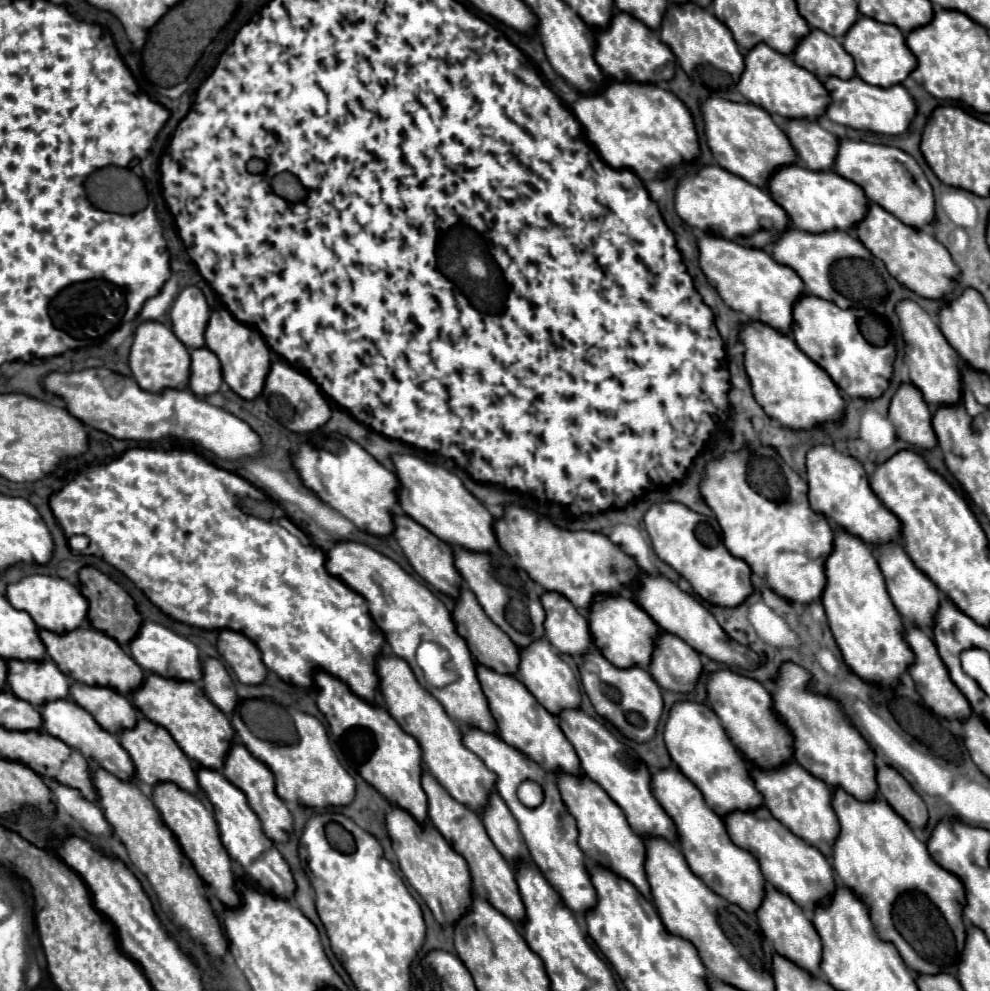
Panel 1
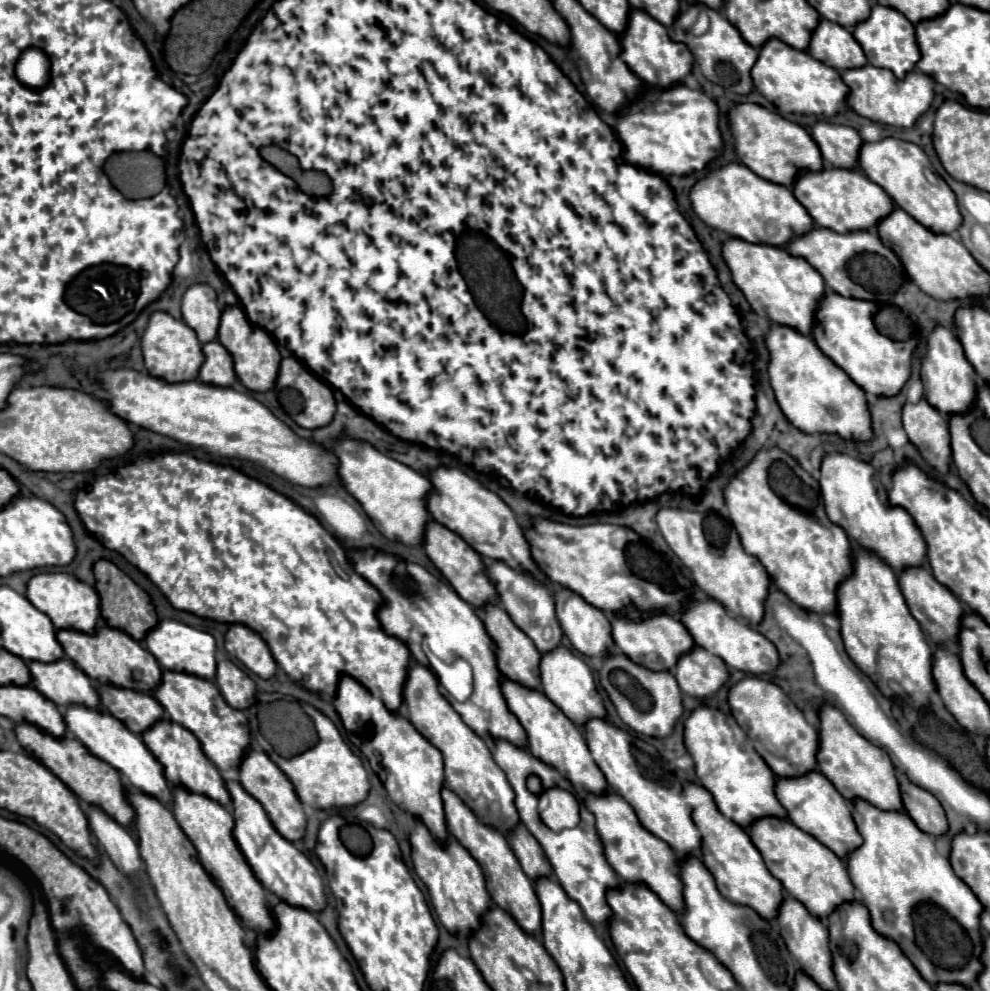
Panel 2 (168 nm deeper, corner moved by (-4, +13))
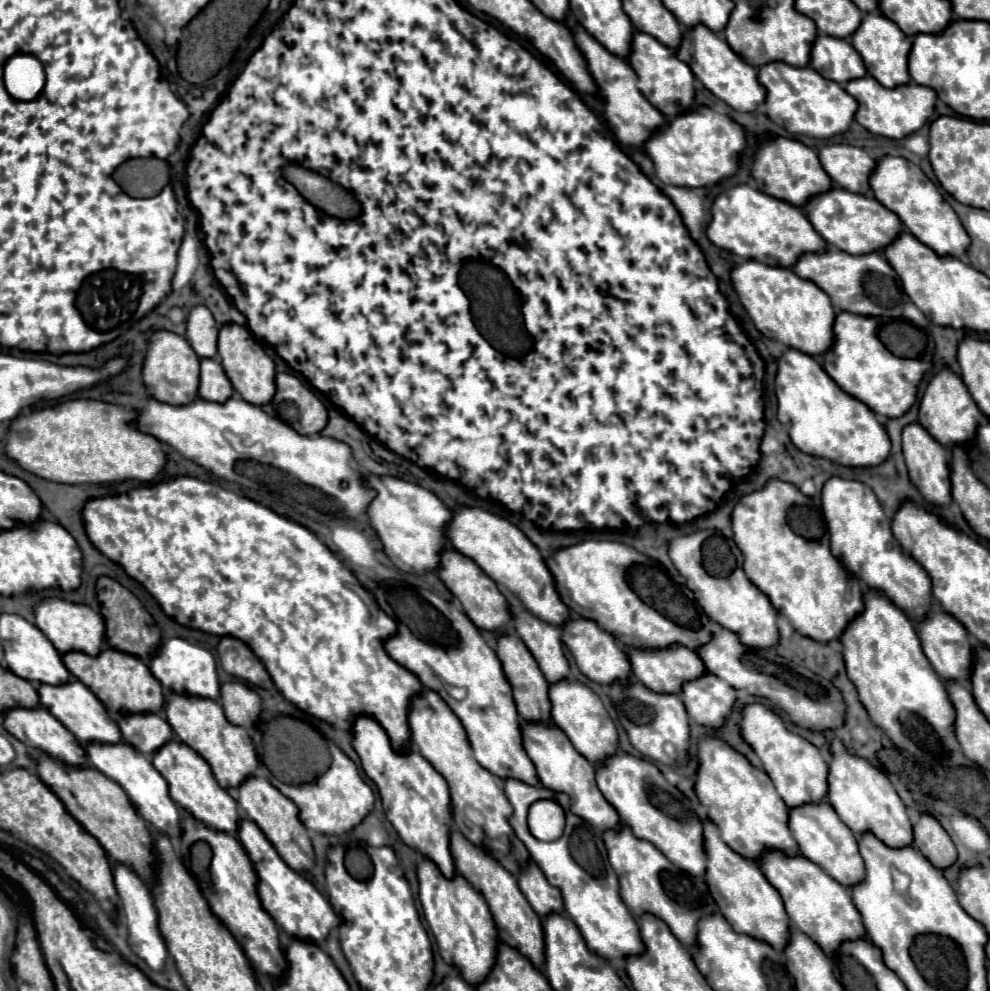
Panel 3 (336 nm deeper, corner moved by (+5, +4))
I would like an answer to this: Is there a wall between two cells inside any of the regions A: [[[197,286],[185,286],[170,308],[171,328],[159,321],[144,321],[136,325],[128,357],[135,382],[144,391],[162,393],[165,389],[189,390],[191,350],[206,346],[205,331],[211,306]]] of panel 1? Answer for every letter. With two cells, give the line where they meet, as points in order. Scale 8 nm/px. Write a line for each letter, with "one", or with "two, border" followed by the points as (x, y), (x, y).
A: two, border (171, 328), (175, 336), (191, 349)

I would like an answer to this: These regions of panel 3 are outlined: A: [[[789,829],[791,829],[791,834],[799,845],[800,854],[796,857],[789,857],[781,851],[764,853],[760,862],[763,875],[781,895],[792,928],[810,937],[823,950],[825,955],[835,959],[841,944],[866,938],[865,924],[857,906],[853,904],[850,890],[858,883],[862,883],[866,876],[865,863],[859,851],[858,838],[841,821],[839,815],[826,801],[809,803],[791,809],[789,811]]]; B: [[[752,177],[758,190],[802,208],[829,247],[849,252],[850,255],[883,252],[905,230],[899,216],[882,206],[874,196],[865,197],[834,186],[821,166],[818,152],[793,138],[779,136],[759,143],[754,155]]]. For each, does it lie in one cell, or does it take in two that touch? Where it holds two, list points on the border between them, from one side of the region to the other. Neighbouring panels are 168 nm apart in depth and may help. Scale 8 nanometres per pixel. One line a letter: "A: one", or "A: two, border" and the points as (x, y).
A: two, border (800, 853), (802, 856), (818, 864), (838, 882), (849, 888)
B: two, border (834, 186), (825, 192), (813, 196), (803, 208)

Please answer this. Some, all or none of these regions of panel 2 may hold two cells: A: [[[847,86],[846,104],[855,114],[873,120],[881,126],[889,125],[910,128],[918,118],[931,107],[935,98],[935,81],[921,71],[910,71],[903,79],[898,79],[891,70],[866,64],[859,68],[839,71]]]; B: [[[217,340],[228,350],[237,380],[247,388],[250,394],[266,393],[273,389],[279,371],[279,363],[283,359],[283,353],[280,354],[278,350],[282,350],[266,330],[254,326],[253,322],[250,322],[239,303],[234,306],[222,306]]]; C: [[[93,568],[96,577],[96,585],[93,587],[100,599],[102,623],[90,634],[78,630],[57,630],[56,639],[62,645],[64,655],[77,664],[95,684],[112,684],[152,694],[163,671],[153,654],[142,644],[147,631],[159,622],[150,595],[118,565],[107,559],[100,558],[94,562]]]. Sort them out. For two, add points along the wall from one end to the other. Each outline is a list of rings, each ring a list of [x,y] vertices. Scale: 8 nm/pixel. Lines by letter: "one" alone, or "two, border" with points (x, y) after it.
A: one
B: one
C: two, border (101, 623), (117, 627), (141, 643)

